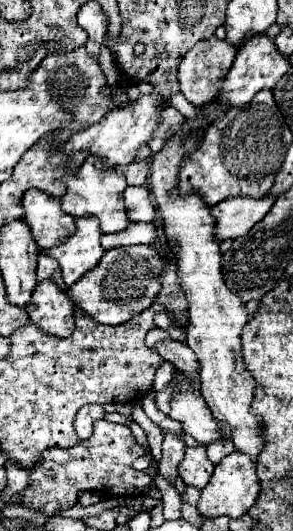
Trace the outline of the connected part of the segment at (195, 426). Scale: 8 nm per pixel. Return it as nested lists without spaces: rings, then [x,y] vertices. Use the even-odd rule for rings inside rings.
[[[179,373],[179,387],[181,393],[177,393],[171,399],[171,419],[183,423],[183,431],[197,439],[201,445],[209,445],[211,441],[221,439],[221,433],[217,429],[215,417],[211,415],[211,409],[207,407],[205,399],[199,393],[193,393],[187,375]]]

